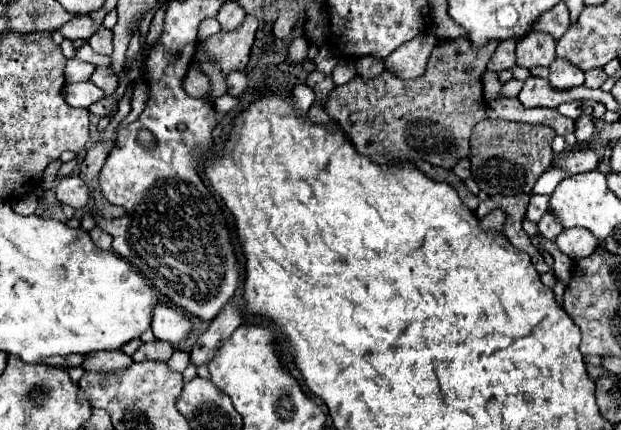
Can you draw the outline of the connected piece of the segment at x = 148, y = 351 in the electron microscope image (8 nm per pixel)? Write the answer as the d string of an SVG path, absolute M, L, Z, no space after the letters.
M148 342L148 344L142 344L138 348L138 352L132 356L134 362L146 362L146 360L154 360L154 362L166 362L170 356L172 356L174 348L170 342Z

